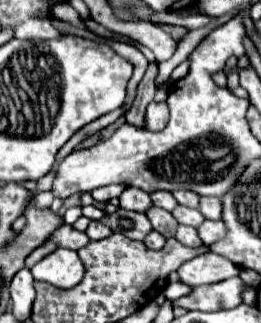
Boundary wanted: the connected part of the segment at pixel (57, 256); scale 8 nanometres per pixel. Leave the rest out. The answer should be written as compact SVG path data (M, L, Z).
M59 247L51 255L43 257L37 265L33 265L31 273L35 281L45 281L59 289L69 289L69 287L75 287L83 279L85 267L77 251Z

